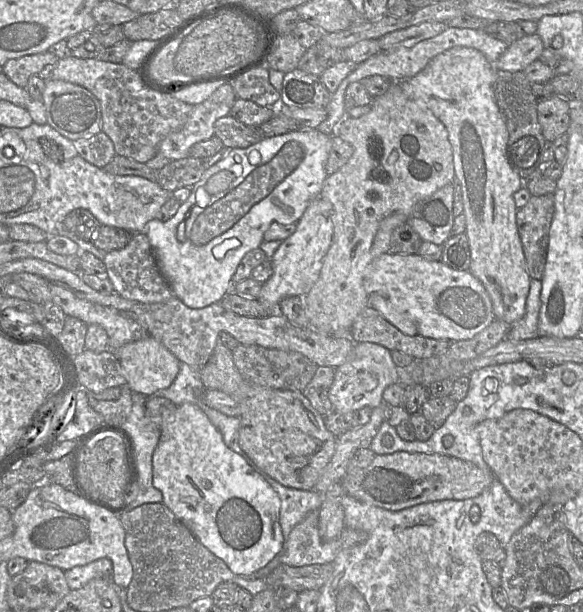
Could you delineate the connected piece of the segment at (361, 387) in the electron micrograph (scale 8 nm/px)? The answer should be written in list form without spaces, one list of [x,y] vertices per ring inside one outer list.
[[[354,343],[347,361],[335,368],[328,397],[333,411],[349,416],[363,407],[375,408],[382,405],[385,388],[396,383],[398,383],[397,366],[387,348],[375,343]]]

